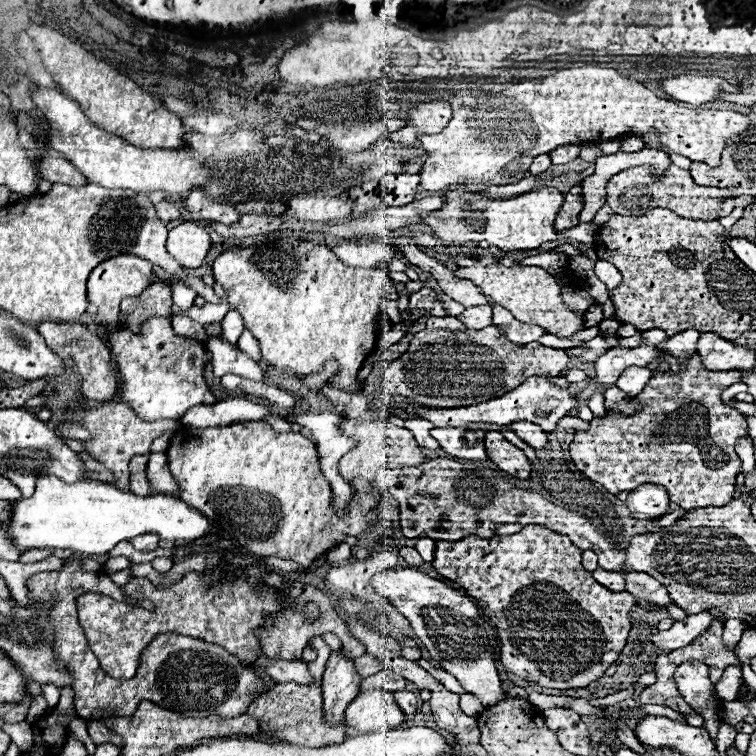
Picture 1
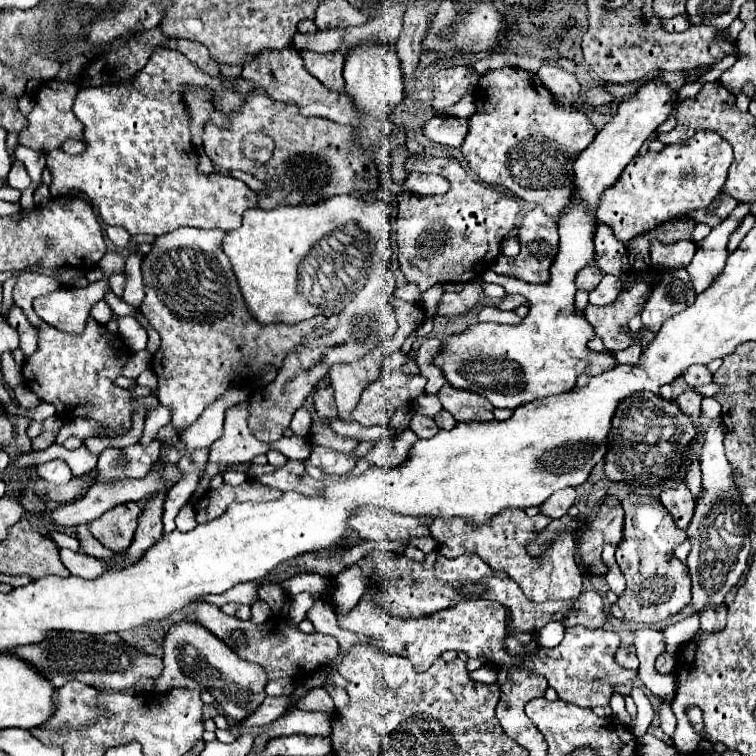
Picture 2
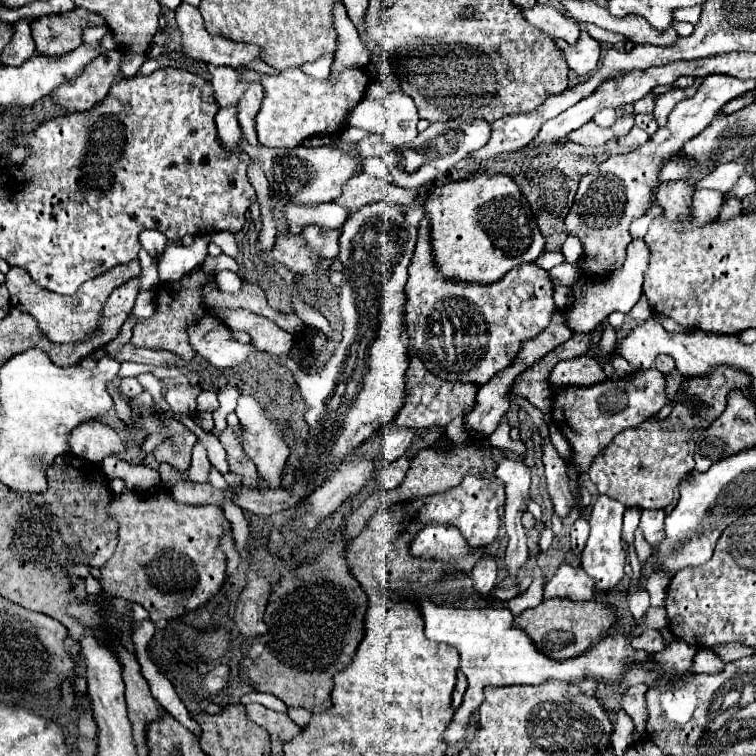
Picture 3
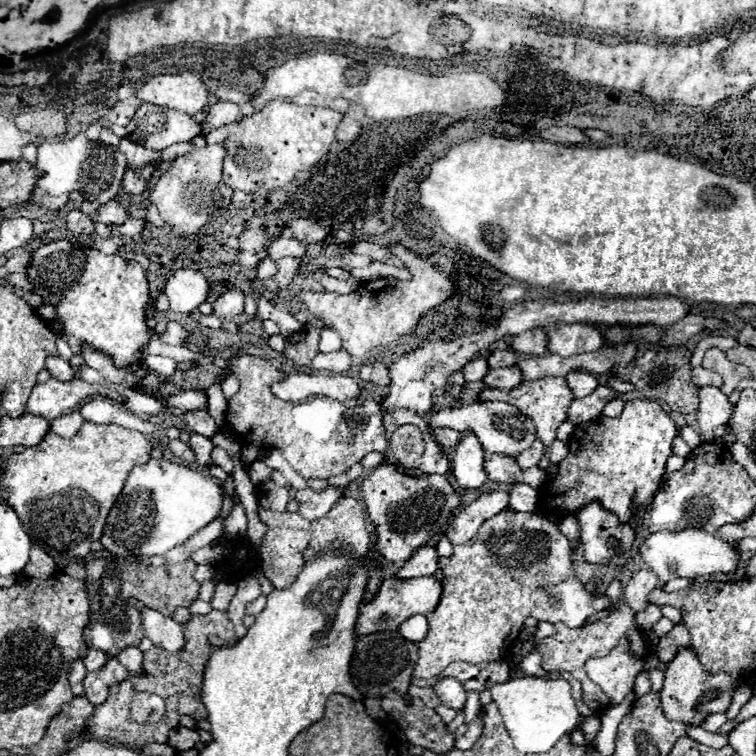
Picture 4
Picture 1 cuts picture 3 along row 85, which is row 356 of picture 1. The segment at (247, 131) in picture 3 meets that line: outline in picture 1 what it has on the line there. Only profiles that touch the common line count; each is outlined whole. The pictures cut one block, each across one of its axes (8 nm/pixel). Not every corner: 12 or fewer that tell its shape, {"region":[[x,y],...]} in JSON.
{"region":[[248,330],[238,338],[238,348],[256,362],[262,360],[258,340]]}

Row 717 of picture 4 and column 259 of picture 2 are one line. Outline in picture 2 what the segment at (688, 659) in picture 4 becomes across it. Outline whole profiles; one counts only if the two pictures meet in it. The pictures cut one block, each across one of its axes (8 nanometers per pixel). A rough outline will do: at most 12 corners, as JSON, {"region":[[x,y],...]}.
{"region":[[196,622],[164,638],[154,690],[206,690],[236,722],[266,698],[266,672]]}

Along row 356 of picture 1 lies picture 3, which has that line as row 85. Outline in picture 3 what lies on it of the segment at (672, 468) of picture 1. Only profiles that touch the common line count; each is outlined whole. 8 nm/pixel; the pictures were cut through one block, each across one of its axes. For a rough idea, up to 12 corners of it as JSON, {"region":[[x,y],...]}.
{"region":[[702,78],[692,88],[676,88],[654,100],[658,126],[666,124],[670,110],[684,98],[692,96]]}

